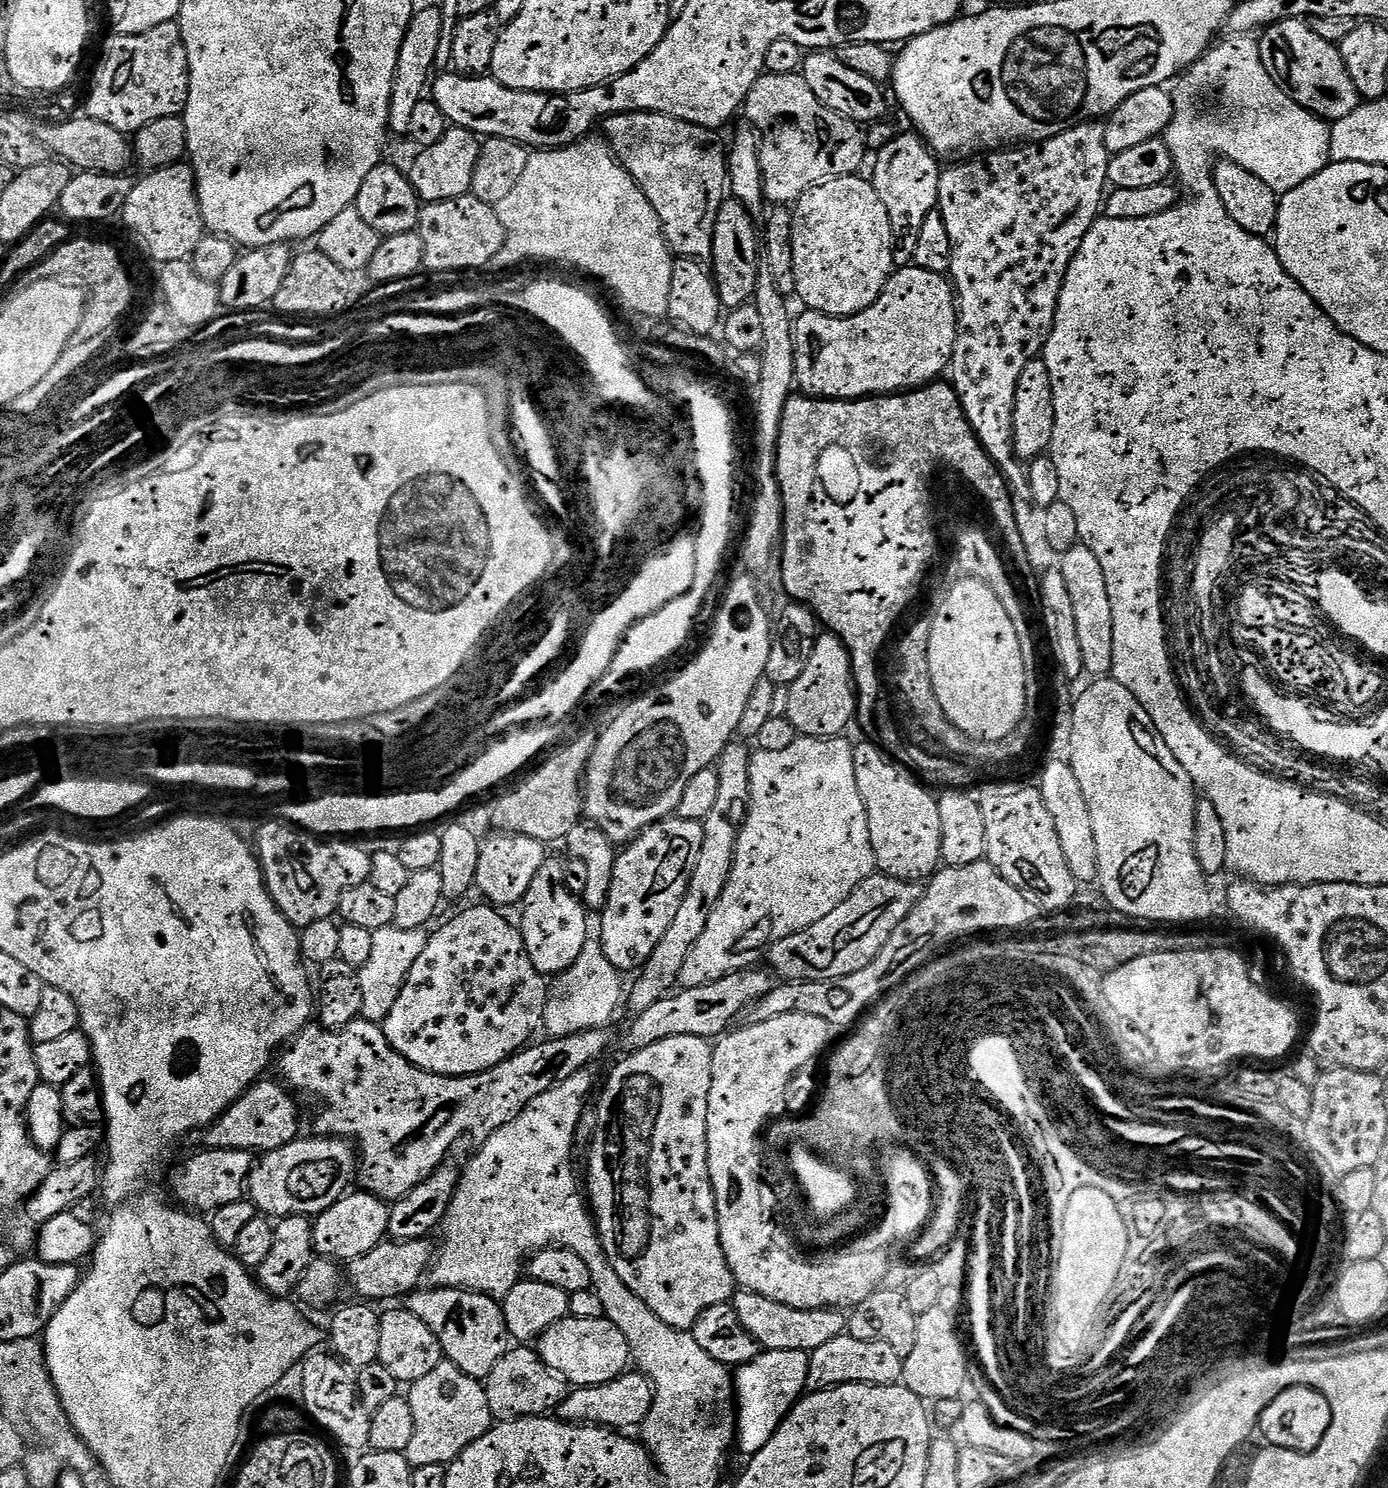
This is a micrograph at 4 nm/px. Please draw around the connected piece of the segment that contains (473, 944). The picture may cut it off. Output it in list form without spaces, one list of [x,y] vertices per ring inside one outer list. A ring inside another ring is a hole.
[[[492,906],[483,907],[468,908],[465,912],[458,913],[453,920],[446,921],[436,933],[433,931],[429,935],[426,950],[422,950],[422,954],[418,954],[414,966],[410,966],[410,974],[398,994],[398,1002],[394,1002],[394,1010],[390,1010],[390,1014],[382,1022],[390,1046],[394,1046],[394,1050],[398,1050],[398,1054],[402,1054],[402,1058],[406,1058],[406,1062],[439,1076],[473,1076],[479,1072],[488,1072],[525,1047],[533,1039],[531,1036],[536,1031],[538,1033],[541,1031],[544,1023],[544,1011],[550,999],[549,981],[538,970],[534,970],[534,962],[530,962],[530,958],[526,954],[526,946],[519,927],[513,921],[511,924],[500,913],[503,911]]]

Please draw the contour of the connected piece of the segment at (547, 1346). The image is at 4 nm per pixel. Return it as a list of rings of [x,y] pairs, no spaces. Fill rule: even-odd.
[[[607,1318],[560,1320],[540,1335],[538,1351],[546,1366],[558,1370],[558,1374],[562,1374],[569,1385],[577,1388],[610,1382],[621,1376],[630,1364],[628,1343],[622,1330],[618,1330],[618,1326],[611,1324]]]

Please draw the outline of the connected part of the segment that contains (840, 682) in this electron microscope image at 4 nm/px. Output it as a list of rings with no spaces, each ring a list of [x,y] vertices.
[[[821,634],[814,642],[814,654],[806,662],[798,682],[787,685],[788,721],[797,734],[831,740],[833,736],[844,736],[848,723],[853,723],[856,715],[856,685],[852,682],[852,663],[846,646],[831,634]]]

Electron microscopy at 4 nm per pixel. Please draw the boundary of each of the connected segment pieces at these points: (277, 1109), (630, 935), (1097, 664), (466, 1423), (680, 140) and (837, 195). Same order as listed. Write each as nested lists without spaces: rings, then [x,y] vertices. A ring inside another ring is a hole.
[[[261,1078],[255,1084],[251,1084],[213,1124],[203,1129],[205,1149],[229,1148],[263,1154],[297,1140],[301,1135],[300,1108],[295,1100],[297,1097],[279,1079],[268,1079]]]
[[[679,818],[660,820],[657,824],[651,824],[645,832],[641,832],[617,855],[609,894],[598,916],[600,917],[600,933],[598,933],[600,948],[606,954],[606,958],[610,958],[610,966],[614,966],[617,972],[632,974],[639,970],[646,962],[646,958],[654,954],[654,946],[658,946],[662,934],[666,934],[670,922],[674,922],[674,914],[678,914],[682,894],[686,894],[686,886],[694,874],[698,854],[702,851],[703,833],[704,826],[699,820]]]
[[[1082,543],[1075,544],[1059,557],[1058,571],[1066,581],[1066,590],[1070,594],[1070,603],[1074,605],[1074,627],[1078,630],[1078,650],[1082,654],[1085,673],[1092,678],[1104,678],[1112,671],[1114,662],[1114,613],[1110,611],[1110,594],[1106,594],[1106,578],[1102,575],[1102,566],[1089,548]]]
[[[441,1362],[438,1366],[434,1366],[434,1370],[426,1374],[426,1378],[418,1378],[418,1382],[414,1382],[407,1389],[406,1395],[410,1402],[410,1411],[414,1414],[414,1438],[406,1453],[413,1468],[451,1465],[452,1461],[458,1460],[463,1452],[467,1452],[470,1445],[475,1444],[478,1438],[487,1436],[488,1431],[494,1427],[494,1417],[490,1410],[490,1402],[486,1402],[484,1384],[453,1364]]]
[[[631,112],[614,114],[606,118],[602,125],[603,139],[612,149],[616,161],[634,178],[634,182],[646,194],[654,214],[658,214],[660,228],[664,231],[664,241],[677,257],[686,260],[708,262],[712,259],[714,246],[714,222],[718,222],[718,210],[726,199],[728,188],[728,162],[725,149],[715,140],[709,129],[670,118],[666,114],[653,112]]]
[[[853,174],[851,176],[840,176],[837,180],[827,180],[824,184],[819,184],[817,188],[811,188],[805,192],[794,205],[792,212],[792,229],[794,230],[794,242],[792,249],[794,250],[794,282],[796,283],[796,296],[798,300],[804,303],[805,309],[821,312],[827,316],[853,316],[862,310],[866,310],[879,298],[881,290],[886,286],[889,276],[894,271],[896,256],[892,253],[892,244],[894,245],[894,237],[892,234],[892,223],[890,222],[890,214],[886,214],[886,206],[882,206],[882,198],[878,198],[878,190],[874,190],[871,179],[865,178],[863,175]]]

